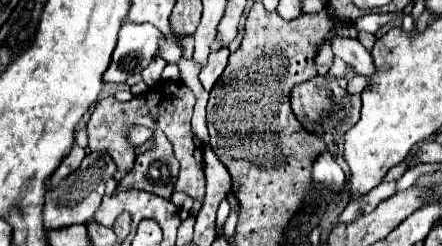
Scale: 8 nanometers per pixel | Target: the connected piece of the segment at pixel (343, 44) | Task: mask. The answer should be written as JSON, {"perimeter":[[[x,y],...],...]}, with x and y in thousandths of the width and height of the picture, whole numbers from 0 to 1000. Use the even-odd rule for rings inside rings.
{"perimeter":[[[753,146],[749,154],[749,195],[753,220],[771,244],[781,244],[808,301],[835,309],[844,301],[844,244],[839,211],[826,203],[826,187],[808,154],[776,154],[776,146]]]}

